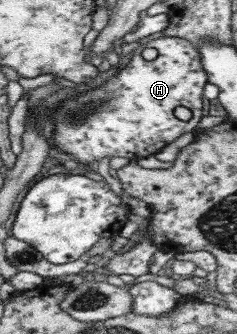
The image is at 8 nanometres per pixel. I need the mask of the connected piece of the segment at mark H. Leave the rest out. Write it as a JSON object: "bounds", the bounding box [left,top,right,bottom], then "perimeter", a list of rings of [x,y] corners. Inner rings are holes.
{"bounds":[44,36,207,163],"perimeter":[[[163,36],[136,44],[127,64],[104,85],[78,96],[64,97],[55,109],[44,114],[52,118],[52,144],[82,163],[98,162],[101,157],[136,160],[153,155],[196,127],[202,117],[200,96],[206,83],[207,75],[200,64],[198,48],[192,42]],[[144,47],[156,49],[156,57],[150,61],[143,59],[140,52]],[[178,105],[190,110],[190,119],[181,121],[173,115]]]}

